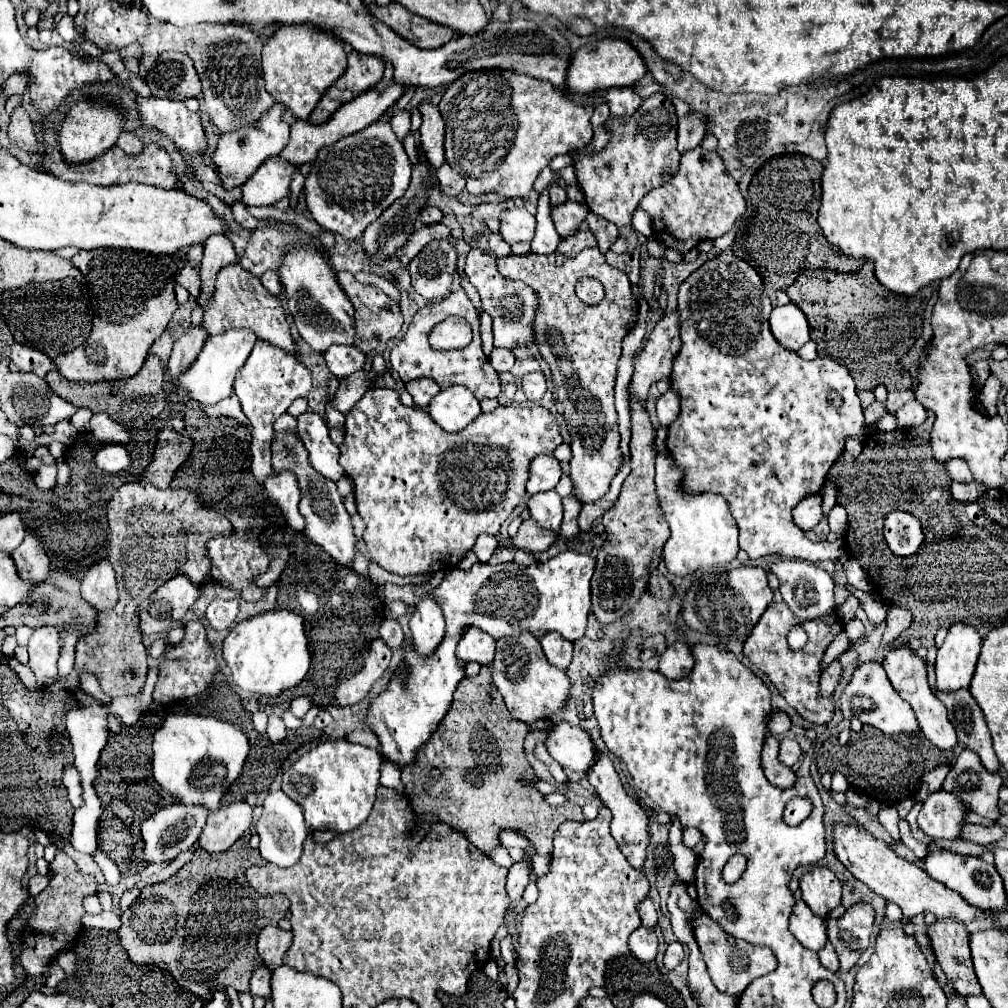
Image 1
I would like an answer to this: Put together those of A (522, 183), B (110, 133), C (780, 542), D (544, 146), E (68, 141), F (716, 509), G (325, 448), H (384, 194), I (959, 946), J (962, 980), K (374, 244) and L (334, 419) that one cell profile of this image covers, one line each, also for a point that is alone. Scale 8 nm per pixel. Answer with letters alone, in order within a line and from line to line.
A D
B E
C
F
G
H
I J
K
L

